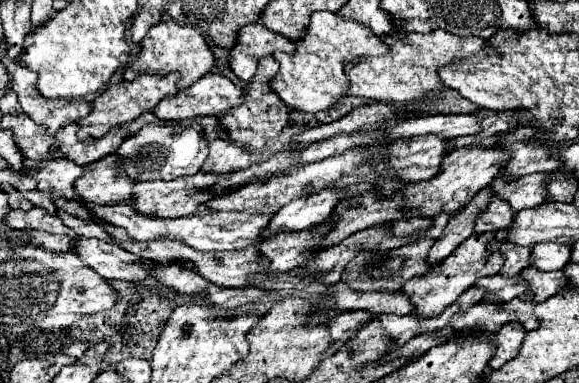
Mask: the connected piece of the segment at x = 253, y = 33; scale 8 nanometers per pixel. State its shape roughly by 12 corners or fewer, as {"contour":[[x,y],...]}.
{"contour":[[261,23],[239,33],[231,49],[231,69],[249,83],[259,59],[295,43]]}

